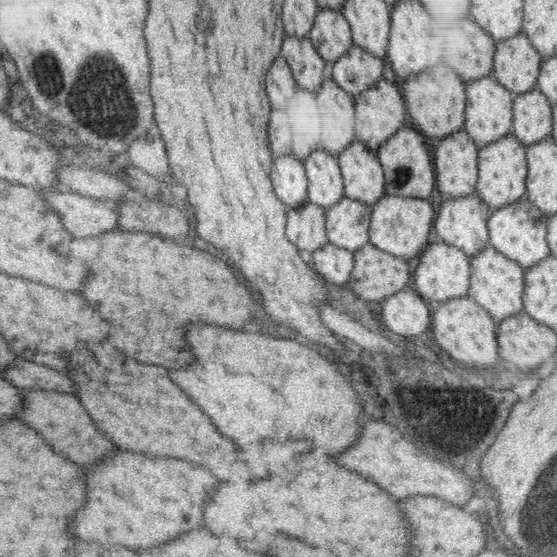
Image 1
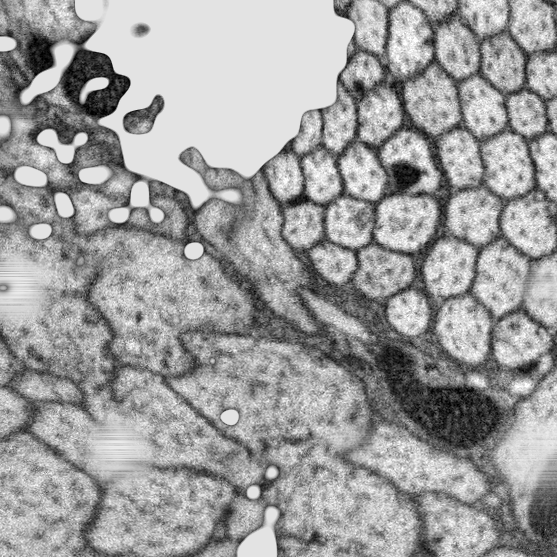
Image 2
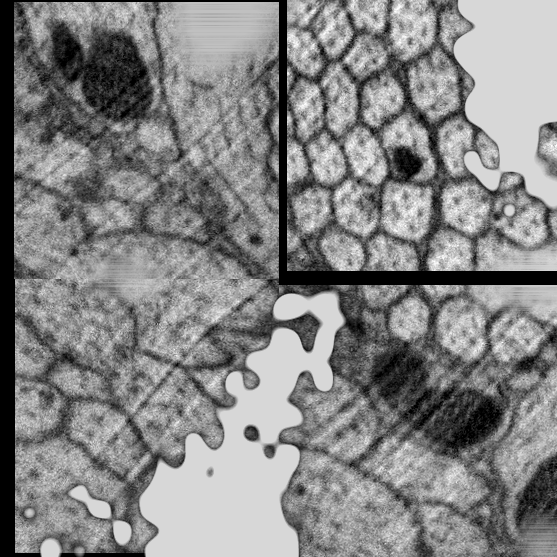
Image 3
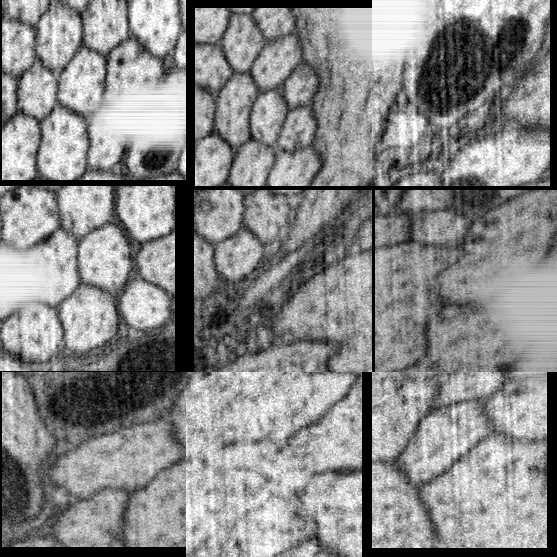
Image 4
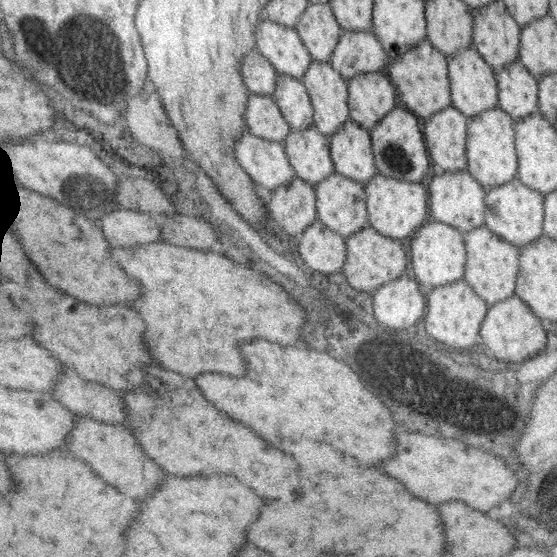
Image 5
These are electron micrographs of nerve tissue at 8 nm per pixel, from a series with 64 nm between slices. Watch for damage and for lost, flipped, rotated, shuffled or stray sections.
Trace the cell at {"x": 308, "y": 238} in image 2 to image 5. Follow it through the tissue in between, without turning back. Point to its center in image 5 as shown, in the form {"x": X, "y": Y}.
{"x": 293, "y": 209}

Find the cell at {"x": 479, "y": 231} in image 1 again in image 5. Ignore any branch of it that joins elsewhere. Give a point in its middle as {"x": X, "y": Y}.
{"x": 457, "y": 199}

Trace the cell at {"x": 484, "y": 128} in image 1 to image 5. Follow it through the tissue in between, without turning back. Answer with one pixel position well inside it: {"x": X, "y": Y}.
{"x": 474, "y": 87}

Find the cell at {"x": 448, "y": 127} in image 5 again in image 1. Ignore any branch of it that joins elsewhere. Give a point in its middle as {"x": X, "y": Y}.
{"x": 457, "y": 158}

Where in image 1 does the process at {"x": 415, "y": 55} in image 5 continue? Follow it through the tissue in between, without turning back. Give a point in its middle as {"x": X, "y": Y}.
{"x": 436, "y": 98}

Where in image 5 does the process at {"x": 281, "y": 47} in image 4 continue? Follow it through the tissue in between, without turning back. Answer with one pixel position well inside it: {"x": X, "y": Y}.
{"x": 282, "y": 45}

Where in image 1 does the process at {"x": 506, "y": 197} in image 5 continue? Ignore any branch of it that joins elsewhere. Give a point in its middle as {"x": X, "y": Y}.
{"x": 519, "y": 231}

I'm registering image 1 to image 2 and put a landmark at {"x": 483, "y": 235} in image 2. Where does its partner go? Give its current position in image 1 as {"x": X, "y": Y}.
{"x": 471, "y": 239}

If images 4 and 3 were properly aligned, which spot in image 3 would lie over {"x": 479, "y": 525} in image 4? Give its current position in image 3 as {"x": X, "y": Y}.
{"x": 85, "y": 529}

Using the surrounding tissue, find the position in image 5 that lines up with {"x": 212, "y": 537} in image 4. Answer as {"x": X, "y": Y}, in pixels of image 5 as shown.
{"x": 334, "y": 538}

